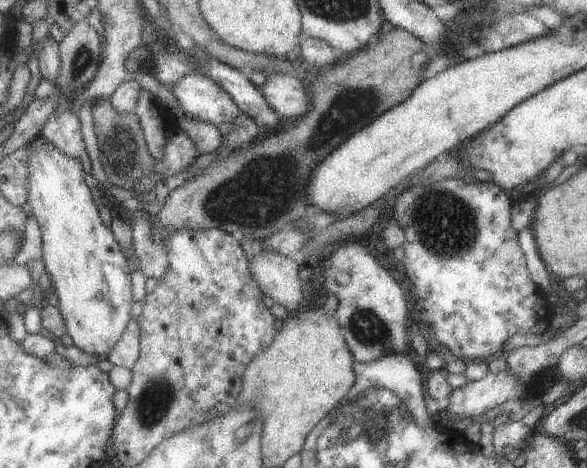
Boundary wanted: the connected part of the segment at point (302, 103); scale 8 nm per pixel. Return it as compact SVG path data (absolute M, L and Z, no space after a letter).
M271 72L271 74L266 74L265 82L256 88L267 106L286 124L295 122L309 108L307 88L304 88L292 73Z

